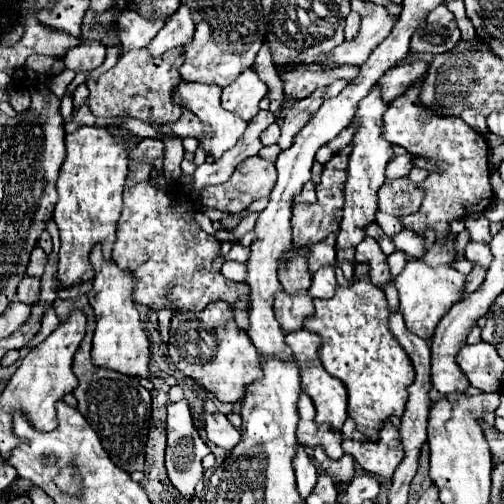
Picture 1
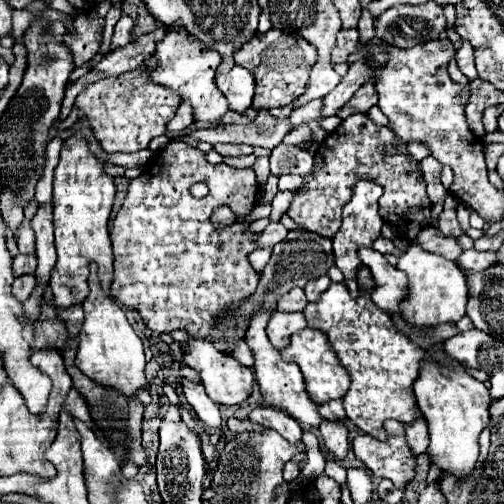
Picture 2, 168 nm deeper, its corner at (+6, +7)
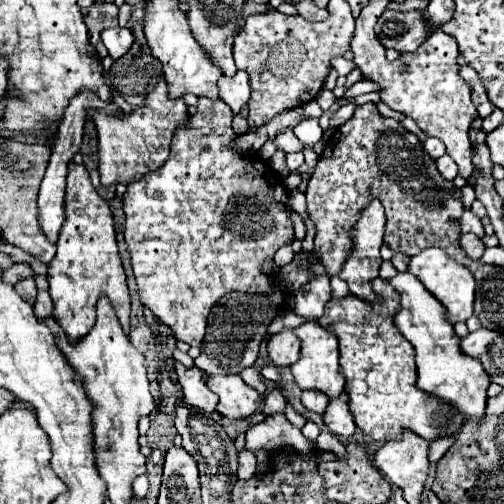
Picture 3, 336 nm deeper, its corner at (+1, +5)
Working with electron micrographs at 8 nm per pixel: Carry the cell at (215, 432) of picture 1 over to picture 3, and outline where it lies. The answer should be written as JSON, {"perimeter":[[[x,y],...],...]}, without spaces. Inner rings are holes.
{"perimeter":[[[175,362],[175,372],[183,390],[183,400],[189,406],[195,406],[199,410],[205,412],[215,412],[217,406],[217,394],[209,390],[209,386],[205,384],[207,374],[203,374],[203,370],[199,370],[197,366],[193,368],[185,368],[183,364]]]}

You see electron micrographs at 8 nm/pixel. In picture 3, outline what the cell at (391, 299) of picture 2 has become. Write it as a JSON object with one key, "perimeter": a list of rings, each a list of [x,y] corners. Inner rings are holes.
{"perimeter":[[[399,272],[389,280],[389,284],[399,292],[399,310],[393,316],[393,322],[417,352],[415,362],[417,362],[419,378],[415,386],[451,404],[463,416],[463,422],[483,420],[487,388],[491,384],[489,374],[483,370],[481,362],[463,356],[459,348],[459,336],[455,334],[453,326],[447,322],[443,314],[443,306],[439,306],[439,300],[427,294],[427,290],[423,290],[423,284],[409,272]]]}

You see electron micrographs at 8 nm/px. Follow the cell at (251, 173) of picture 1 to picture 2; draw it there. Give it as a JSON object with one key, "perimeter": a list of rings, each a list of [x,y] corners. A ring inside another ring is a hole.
{"perimeter":[[[170,140],[166,148],[158,152],[158,158],[154,156],[150,160],[150,166],[146,166],[146,170],[138,178],[130,180],[126,200],[112,224],[112,298],[122,302],[126,308],[138,310],[144,324],[158,334],[186,330],[192,338],[206,338],[210,334],[210,328],[214,328],[214,316],[218,316],[218,312],[222,312],[226,304],[238,304],[238,300],[250,296],[256,290],[260,278],[248,262],[248,254],[256,248],[258,234],[248,232],[248,226],[242,222],[234,222],[230,228],[218,232],[214,230],[210,216],[220,204],[228,204],[228,208],[232,208],[238,218],[246,216],[256,206],[256,196],[258,182],[252,168],[236,170],[226,164],[210,164],[204,152],[190,148],[182,140]],[[196,182],[204,182],[210,188],[206,198],[198,200],[190,194],[190,186]]]}

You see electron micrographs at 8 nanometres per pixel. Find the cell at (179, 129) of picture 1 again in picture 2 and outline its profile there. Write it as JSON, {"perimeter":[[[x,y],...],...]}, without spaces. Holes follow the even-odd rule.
{"perimeter":[[[260,110],[258,118],[246,126],[228,126],[228,128],[210,128],[210,130],[196,130],[190,136],[202,142],[230,142],[230,144],[248,144],[272,150],[278,146],[284,136],[292,130],[290,120],[278,120],[268,110]]]}

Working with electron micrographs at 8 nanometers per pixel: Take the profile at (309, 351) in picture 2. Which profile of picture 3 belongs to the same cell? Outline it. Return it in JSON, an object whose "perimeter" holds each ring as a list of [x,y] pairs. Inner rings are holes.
{"perimeter":[[[305,322],[299,328],[295,328],[297,338],[301,340],[301,358],[291,366],[293,378],[301,390],[315,390],[323,392],[329,398],[337,398],[345,390],[345,376],[339,368],[339,350],[337,350],[337,338],[323,330],[315,322]]]}

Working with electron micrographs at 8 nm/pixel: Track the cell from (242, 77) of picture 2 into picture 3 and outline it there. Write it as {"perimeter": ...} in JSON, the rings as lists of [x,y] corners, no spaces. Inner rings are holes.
{"perimeter":[[[239,70],[233,78],[221,76],[219,78],[219,94],[221,94],[221,100],[233,110],[233,114],[237,114],[249,102],[249,96],[251,96],[247,72]]]}

